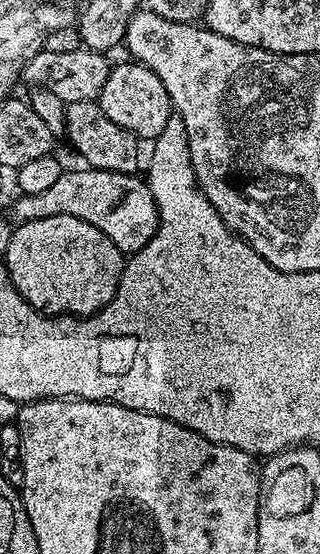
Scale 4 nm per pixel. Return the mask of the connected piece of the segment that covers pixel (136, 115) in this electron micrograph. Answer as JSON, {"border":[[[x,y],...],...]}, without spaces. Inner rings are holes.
{"border":[[[125,60],[111,65],[108,80],[104,80],[104,88],[100,92],[97,104],[112,120],[112,124],[120,124],[128,132],[132,132],[139,140],[153,140],[164,132],[164,124],[168,124],[168,116],[172,112],[170,97],[156,72],[152,72],[141,62]]]}

